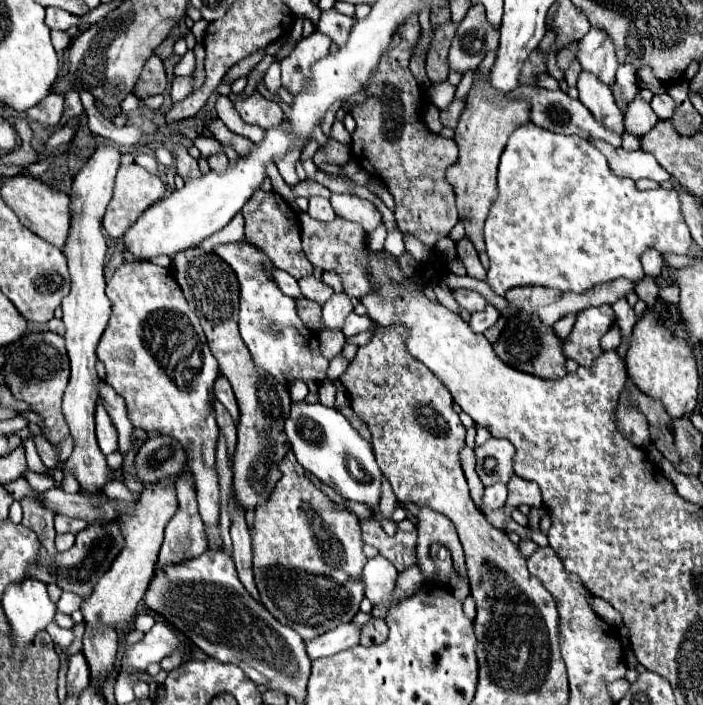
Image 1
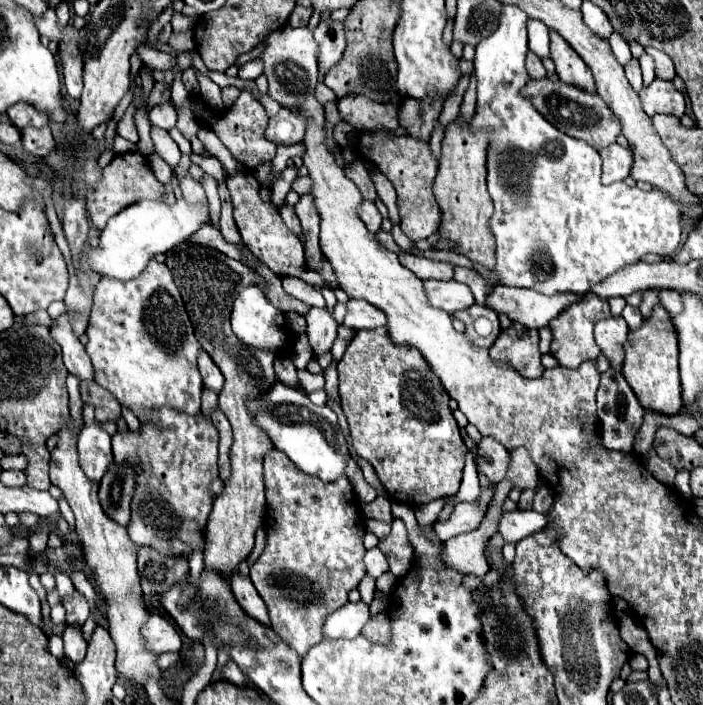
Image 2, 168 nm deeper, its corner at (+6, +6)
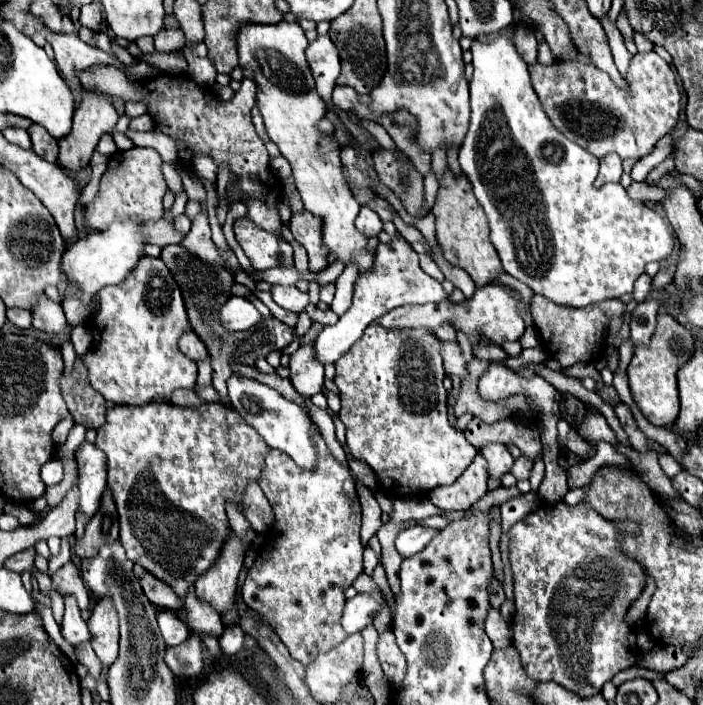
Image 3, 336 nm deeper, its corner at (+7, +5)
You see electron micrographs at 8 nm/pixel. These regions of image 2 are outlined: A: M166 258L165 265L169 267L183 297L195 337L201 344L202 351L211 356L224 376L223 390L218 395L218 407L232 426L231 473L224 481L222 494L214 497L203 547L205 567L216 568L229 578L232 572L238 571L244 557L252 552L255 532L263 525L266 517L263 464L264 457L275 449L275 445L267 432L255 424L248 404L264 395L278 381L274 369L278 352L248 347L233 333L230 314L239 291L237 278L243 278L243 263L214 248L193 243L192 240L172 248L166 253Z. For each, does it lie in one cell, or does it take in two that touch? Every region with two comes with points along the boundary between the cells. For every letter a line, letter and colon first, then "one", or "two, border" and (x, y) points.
A: one

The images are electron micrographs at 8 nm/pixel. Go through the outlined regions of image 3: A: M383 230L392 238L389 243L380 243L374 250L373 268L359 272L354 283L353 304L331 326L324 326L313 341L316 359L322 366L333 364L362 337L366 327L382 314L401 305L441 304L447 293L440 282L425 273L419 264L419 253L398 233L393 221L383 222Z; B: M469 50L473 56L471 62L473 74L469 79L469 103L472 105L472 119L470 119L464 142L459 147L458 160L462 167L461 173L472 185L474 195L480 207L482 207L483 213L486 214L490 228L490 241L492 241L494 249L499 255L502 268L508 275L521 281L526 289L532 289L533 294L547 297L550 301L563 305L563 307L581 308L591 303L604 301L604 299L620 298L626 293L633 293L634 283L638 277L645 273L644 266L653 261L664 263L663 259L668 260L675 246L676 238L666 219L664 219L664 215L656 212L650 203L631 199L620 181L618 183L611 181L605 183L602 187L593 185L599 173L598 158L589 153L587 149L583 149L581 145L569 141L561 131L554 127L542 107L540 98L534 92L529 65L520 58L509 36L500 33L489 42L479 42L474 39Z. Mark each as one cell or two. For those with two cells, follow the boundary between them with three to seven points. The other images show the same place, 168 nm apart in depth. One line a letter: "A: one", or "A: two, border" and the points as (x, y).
A: one
B: one

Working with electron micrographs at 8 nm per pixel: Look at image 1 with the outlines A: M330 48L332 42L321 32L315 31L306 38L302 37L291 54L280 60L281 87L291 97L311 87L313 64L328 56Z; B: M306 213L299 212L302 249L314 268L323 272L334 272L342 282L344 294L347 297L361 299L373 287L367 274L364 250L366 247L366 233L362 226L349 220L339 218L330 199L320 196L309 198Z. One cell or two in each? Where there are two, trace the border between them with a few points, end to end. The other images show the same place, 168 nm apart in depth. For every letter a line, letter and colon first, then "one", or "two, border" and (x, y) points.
A: one
B: two, border (306, 213), (320, 221), (331, 221), (336, 215)

